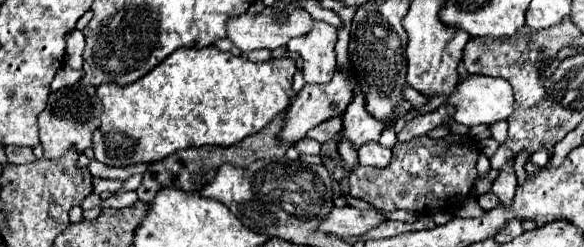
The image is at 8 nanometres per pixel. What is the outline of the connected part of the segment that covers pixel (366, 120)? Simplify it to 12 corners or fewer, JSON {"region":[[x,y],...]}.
{"region":[[364,95],[352,99],[342,137],[360,149],[380,139],[382,125],[364,109]]}

